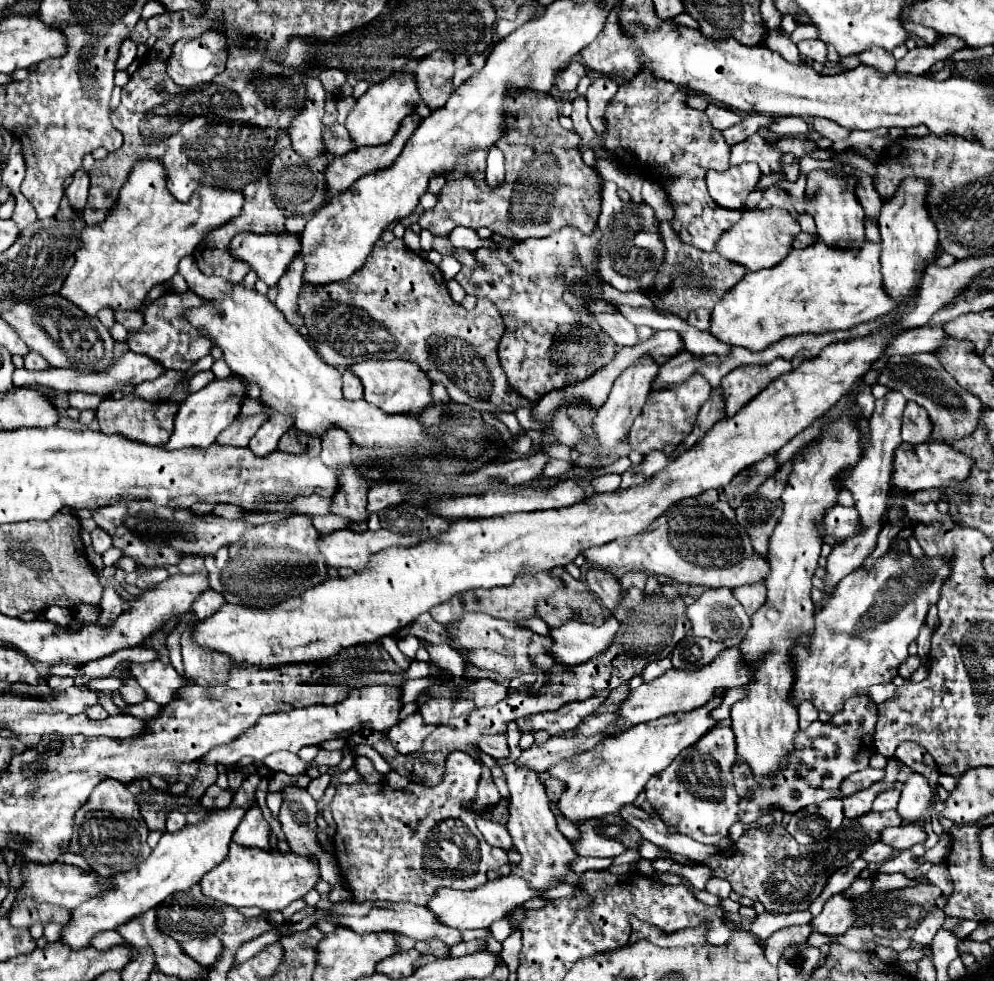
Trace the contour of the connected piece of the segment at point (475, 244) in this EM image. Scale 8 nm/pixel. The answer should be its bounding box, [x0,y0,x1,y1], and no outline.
[449,226,496,250]

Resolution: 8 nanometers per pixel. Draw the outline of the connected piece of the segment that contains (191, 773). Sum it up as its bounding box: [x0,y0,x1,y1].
[180,685,402,779]

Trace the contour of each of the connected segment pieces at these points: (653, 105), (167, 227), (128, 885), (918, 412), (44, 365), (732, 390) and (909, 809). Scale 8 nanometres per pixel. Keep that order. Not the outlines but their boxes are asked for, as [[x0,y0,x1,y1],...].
[[588,71,740,251],[60,159,244,317],[60,803,250,949],[902,401,932,445],[24,351,50,371],[720,359,792,417],[898,773,932,823]]

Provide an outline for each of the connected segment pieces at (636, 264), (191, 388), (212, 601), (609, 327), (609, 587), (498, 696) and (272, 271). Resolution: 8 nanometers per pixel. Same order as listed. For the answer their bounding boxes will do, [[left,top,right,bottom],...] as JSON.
[[596,181,664,293],[187,370,215,395],[192,589,224,621],[594,313,638,347],[586,569,622,611],[462,679,508,707],[230,231,300,285]]

